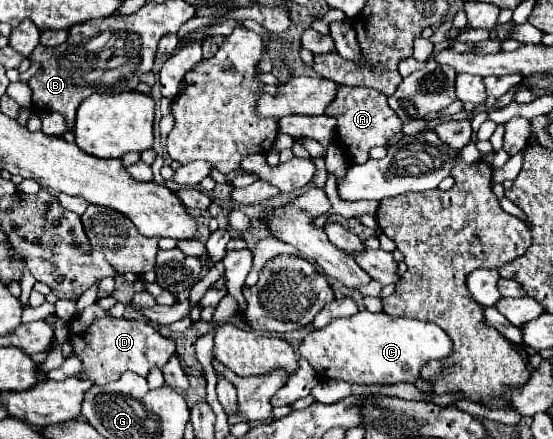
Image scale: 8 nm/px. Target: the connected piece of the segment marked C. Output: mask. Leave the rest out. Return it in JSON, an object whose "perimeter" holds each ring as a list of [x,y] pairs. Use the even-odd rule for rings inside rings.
{"perimeter":[[[362,310],[350,318],[332,320],[328,326],[310,332],[300,346],[300,356],[304,356],[310,362],[310,366],[318,372],[318,376],[338,378],[348,384],[366,384],[366,386],[400,384],[400,382],[414,384],[428,362],[444,360],[446,356],[450,356],[450,352],[452,352],[452,340],[440,326],[410,318],[392,318],[384,312],[372,314],[368,310]]]}

